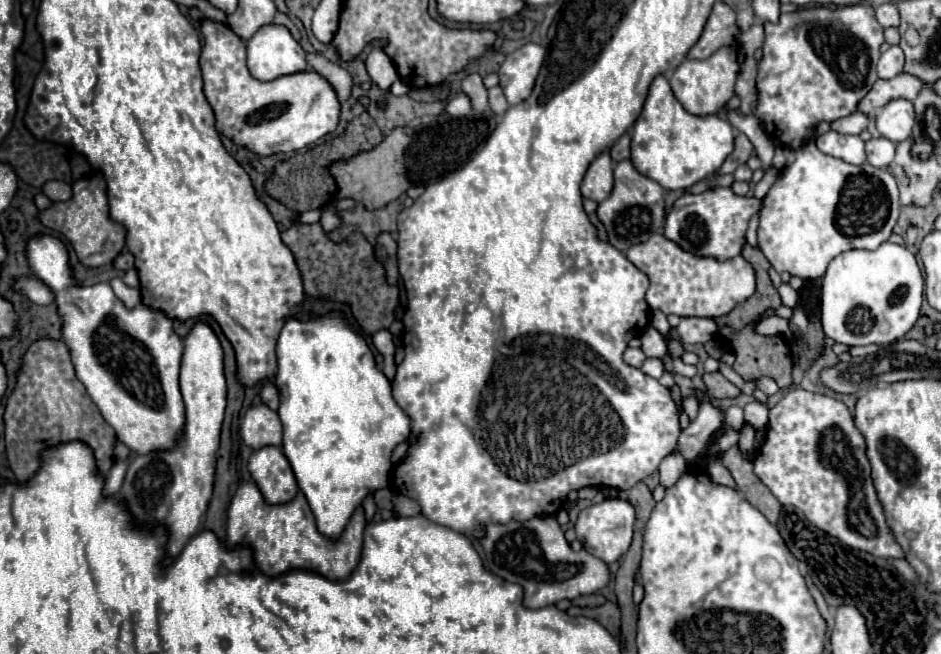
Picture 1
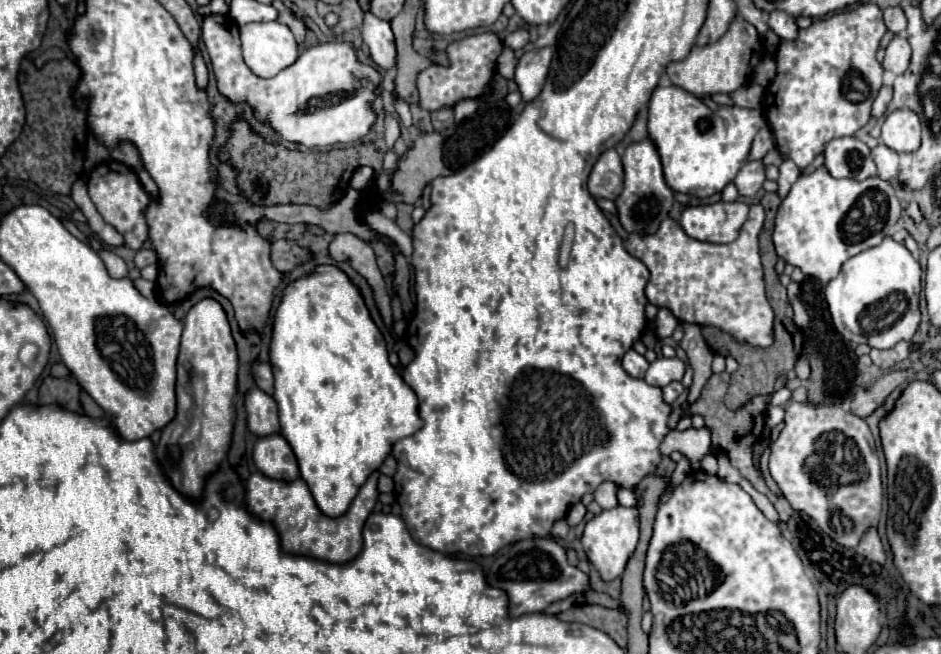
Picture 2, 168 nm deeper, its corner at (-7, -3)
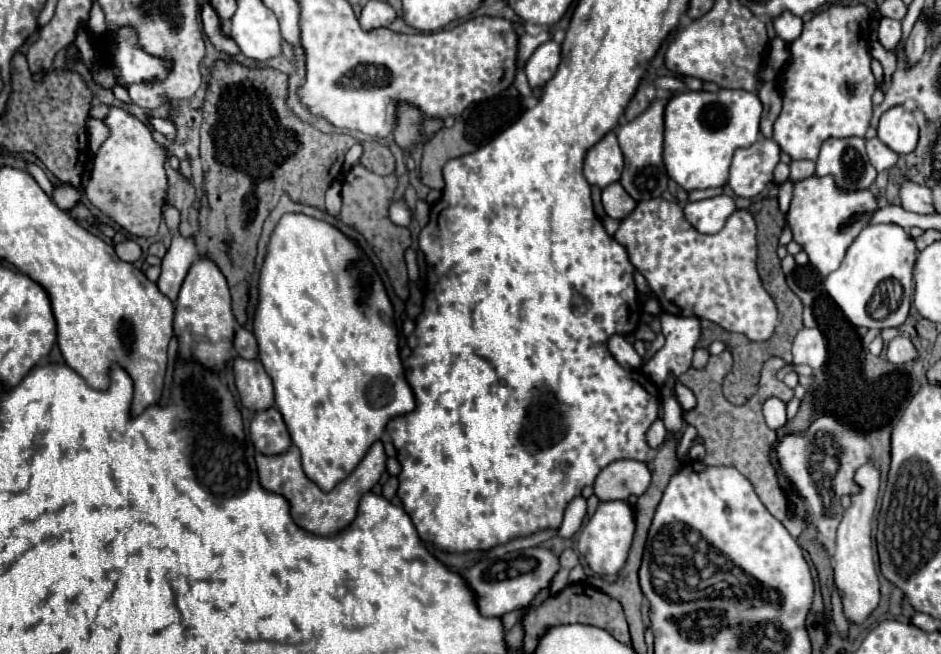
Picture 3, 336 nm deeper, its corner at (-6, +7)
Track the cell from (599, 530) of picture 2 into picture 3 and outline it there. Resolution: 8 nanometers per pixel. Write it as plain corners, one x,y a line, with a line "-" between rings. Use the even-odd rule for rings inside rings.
615,500
615,502
601,502
597,512
589,518
587,526
581,530
579,536
579,552
585,558
585,562
589,564
589,568
595,574
617,574
627,560
627,552
631,548
631,540
633,540
633,532
635,532
635,518
633,518
633,510
627,502

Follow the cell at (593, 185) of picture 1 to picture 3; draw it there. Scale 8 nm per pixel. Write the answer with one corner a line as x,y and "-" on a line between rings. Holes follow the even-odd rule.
607,132
595,146
585,154
583,176
591,186
605,188
613,182
619,182
623,170
623,154
617,142
615,132

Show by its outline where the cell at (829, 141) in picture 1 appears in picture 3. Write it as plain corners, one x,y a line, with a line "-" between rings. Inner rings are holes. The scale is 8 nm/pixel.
829,138
821,146
815,176
833,176
839,190
855,192
869,188
877,170
871,166
863,138

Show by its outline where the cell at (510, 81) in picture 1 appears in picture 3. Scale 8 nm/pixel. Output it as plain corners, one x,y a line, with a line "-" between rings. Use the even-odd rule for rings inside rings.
555,40
541,44
525,64
529,86
543,88
553,78
559,62
561,62
561,44
557,44

